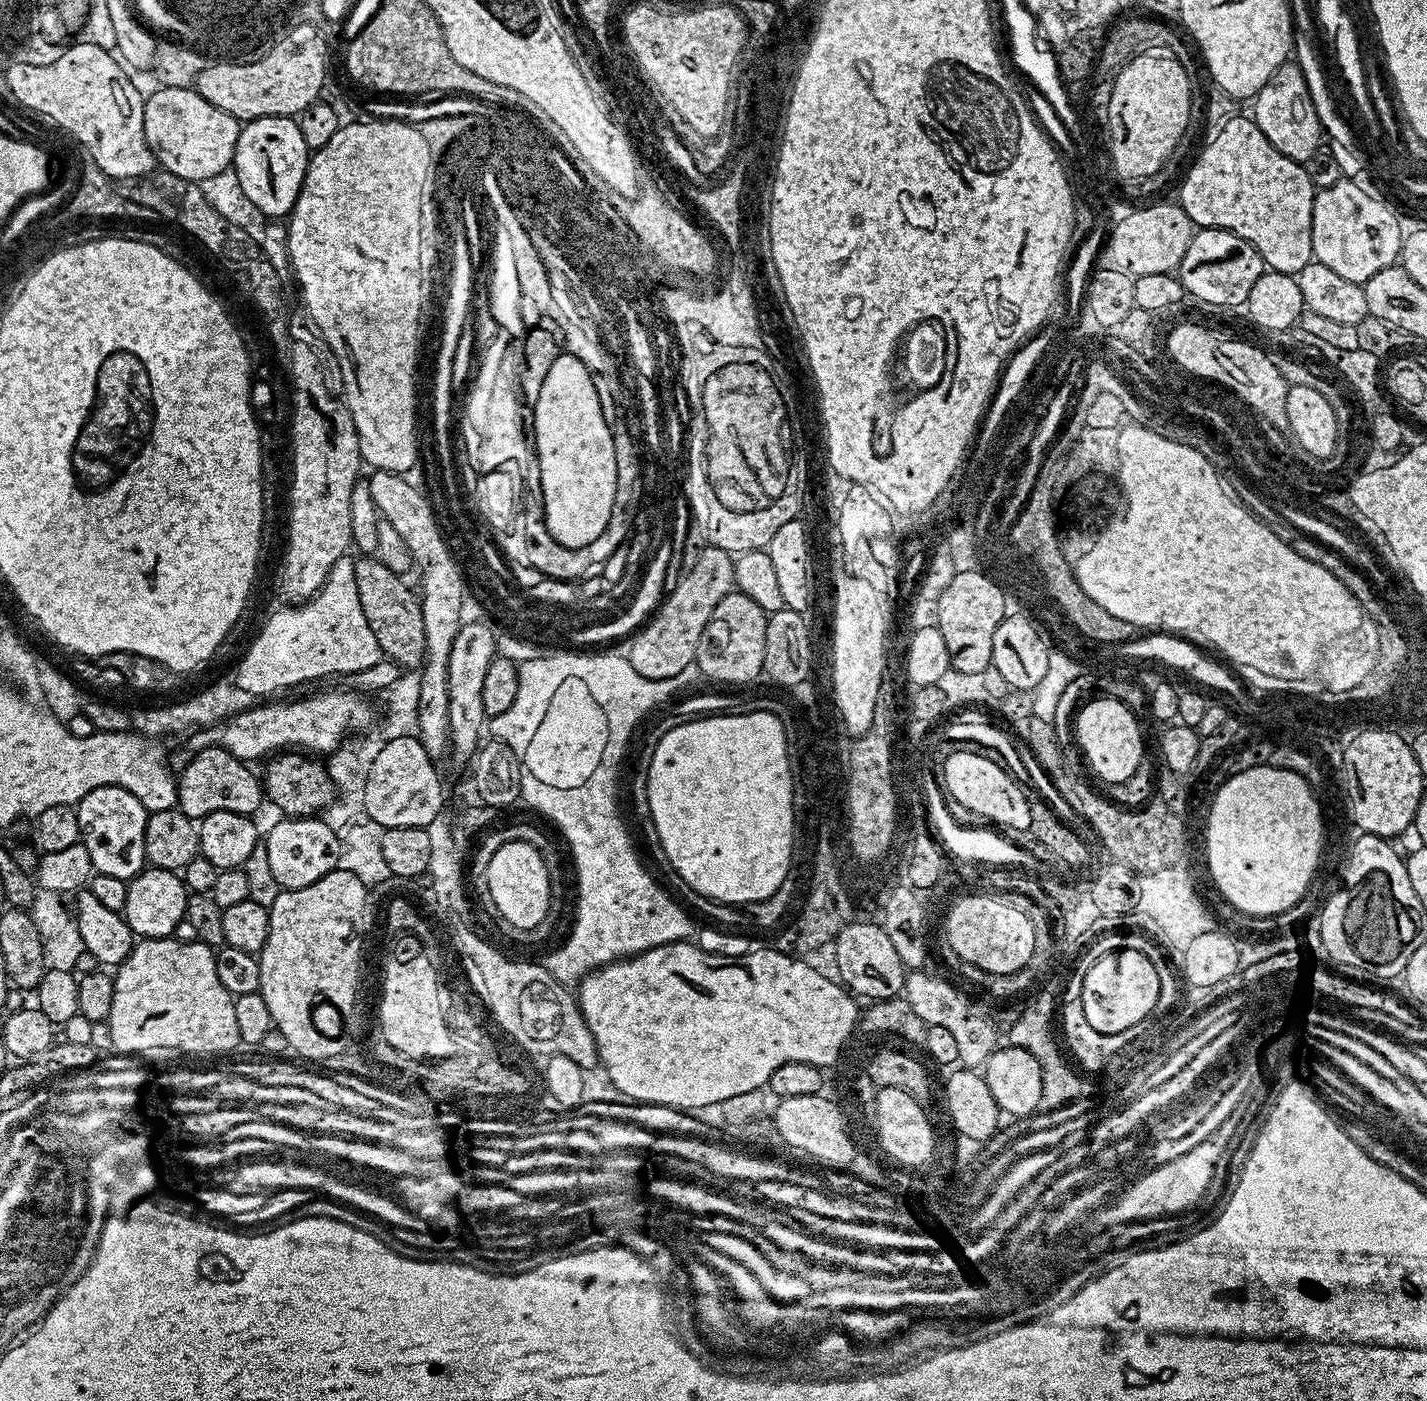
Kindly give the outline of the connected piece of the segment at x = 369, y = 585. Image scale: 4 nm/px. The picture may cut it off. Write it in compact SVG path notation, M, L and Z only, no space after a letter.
M378 559L356 560L354 582L358 582L358 602L362 602L362 614L366 614L370 630L374 630L374 638L381 653L404 670L416 670L424 662L426 631L423 626L421 597L415 591L412 593L404 580L407 579L401 573L386 570L386 566L382 566Z

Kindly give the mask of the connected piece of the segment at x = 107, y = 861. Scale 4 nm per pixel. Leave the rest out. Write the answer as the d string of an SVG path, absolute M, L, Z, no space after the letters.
M116 784L102 786L87 792L74 809L80 827L79 843L89 851L90 862L96 872L129 881L144 871L144 835L150 813L138 798L134 798L134 794Z

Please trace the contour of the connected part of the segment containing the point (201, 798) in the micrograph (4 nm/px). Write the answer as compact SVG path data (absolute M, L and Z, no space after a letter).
M210 747L203 748L192 757L192 761L188 763L178 776L178 804L181 809L193 810L192 808L200 807L201 813L210 812L237 812L243 816L255 813L255 808L260 804L260 796L262 800L262 784L259 779L252 780L252 776L248 772L243 772L246 768L245 761L230 758L230 753L225 748Z

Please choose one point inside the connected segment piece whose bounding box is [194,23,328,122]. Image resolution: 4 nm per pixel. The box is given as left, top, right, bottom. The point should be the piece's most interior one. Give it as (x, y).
(289, 77)

